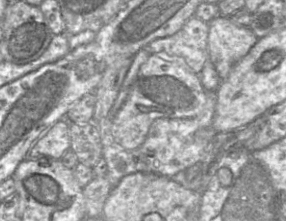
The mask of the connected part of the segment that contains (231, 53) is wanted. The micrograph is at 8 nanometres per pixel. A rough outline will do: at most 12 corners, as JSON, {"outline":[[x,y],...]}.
{"outline":[[227,17],[209,22],[209,61],[221,81],[258,39]]}

